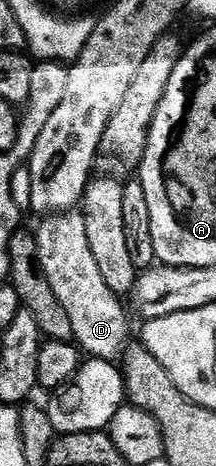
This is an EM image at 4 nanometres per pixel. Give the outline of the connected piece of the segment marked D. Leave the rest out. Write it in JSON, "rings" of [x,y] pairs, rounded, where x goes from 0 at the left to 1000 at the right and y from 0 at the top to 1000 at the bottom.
{"rings":[[[296,455],[282,459],[222,459],[185,476],[199,476],[199,479],[185,481],[181,494],[167,491],[157,496],[157,506],[162,506],[162,513],[171,515],[171,549],[181,552],[181,573],[199,577],[199,590],[208,592],[208,601],[227,601],[227,618],[245,618],[245,629],[264,633],[264,644],[282,644],[282,661],[301,661],[301,670],[319,678],[319,689],[329,689],[338,693],[338,712],[347,715],[347,723],[343,723],[338,732],[343,732],[347,740],[366,745],[370,753],[380,753],[380,758],[389,762],[398,762],[403,768],[463,768],[468,773],[477,773],[486,777],[532,777],[537,773],[565,770],[569,755],[574,755],[574,751],[588,749],[588,745],[597,740],[597,727],[588,727],[588,674],[593,674],[593,667],[579,663],[579,657],[574,657],[579,667],[569,667],[569,657],[560,650],[551,650],[551,648],[565,648],[556,633],[528,631],[523,624],[514,624],[514,620],[505,618],[505,609],[486,609],[486,601],[468,601],[468,584],[449,575],[449,558],[435,556],[431,541],[412,532],[412,506],[398,504],[398,500],[394,500],[394,472],[384,470],[380,457]]]}

